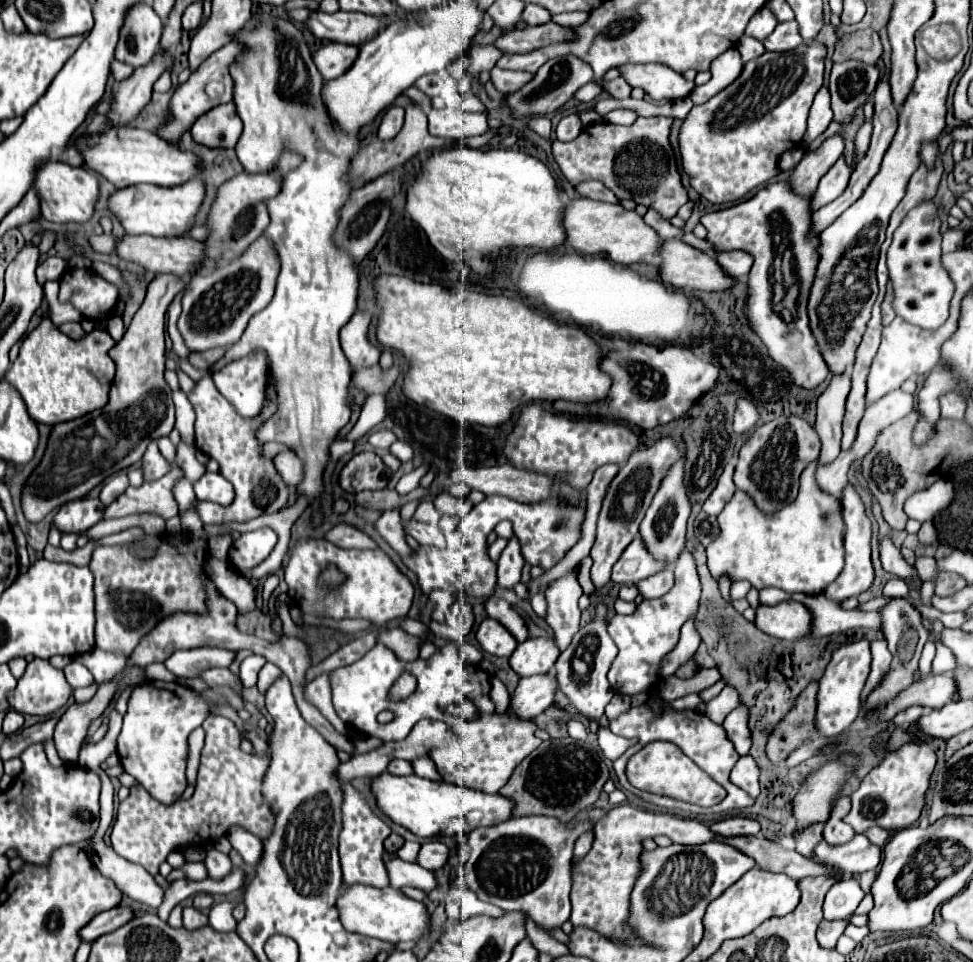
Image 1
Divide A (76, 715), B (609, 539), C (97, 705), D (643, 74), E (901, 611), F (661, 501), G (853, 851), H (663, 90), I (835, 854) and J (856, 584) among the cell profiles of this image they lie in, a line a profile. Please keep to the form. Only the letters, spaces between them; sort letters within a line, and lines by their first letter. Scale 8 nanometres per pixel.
A C
B
D H
E
F
G I
J

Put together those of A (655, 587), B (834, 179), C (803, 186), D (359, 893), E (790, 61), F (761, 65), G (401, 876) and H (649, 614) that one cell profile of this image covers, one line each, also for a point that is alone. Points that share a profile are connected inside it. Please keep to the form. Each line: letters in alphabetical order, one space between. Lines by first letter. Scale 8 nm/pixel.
A
B
C
D
E F
G
H

